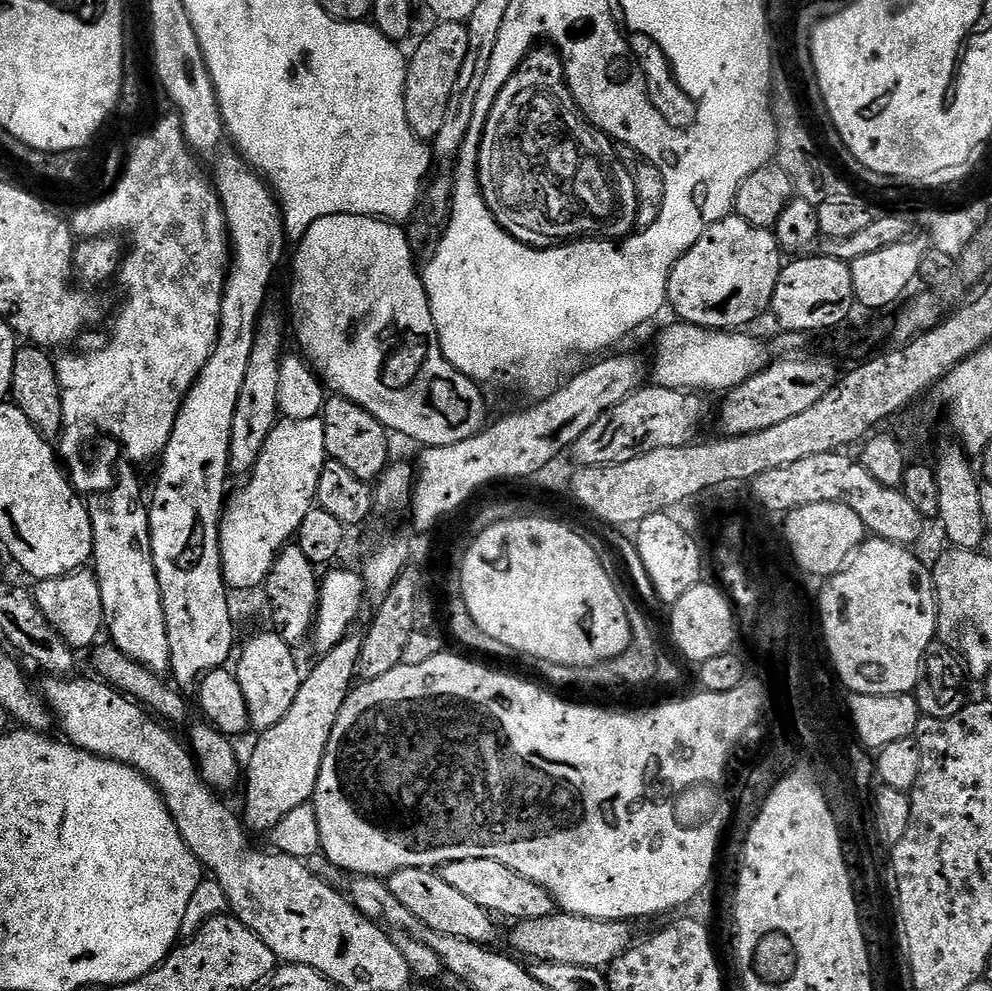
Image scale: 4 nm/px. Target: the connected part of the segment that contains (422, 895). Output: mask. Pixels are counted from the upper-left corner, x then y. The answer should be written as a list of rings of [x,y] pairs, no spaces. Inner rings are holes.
[[[407,868],[387,877],[386,883],[397,902],[406,910],[410,910],[410,914],[414,914],[414,918],[418,918],[424,928],[457,940],[488,942],[491,938],[493,917],[489,912],[482,906],[470,902],[466,894],[454,890],[454,886],[450,886],[450,882],[446,882],[435,871],[426,868]]]

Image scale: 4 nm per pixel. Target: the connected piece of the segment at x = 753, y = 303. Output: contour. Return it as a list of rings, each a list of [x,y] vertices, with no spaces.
[[[729,214],[716,224],[710,224],[702,238],[698,238],[689,252],[673,264],[668,279],[668,304],[685,324],[717,330],[744,330],[749,327],[747,324],[754,323],[763,312],[771,309],[781,267],[782,253],[775,235],[767,228],[759,228],[738,215]]]

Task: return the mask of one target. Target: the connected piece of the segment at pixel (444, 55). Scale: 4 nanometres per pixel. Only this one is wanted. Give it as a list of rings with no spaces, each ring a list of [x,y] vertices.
[[[440,22],[435,26],[437,28],[432,28],[425,34],[424,41],[416,48],[416,53],[410,56],[408,60],[408,77],[404,87],[406,118],[410,122],[410,130],[418,139],[425,142],[432,142],[445,124],[446,106],[449,105],[450,96],[456,90],[459,72],[463,70],[463,63],[466,62],[467,52],[470,50],[467,23],[449,24]]]

